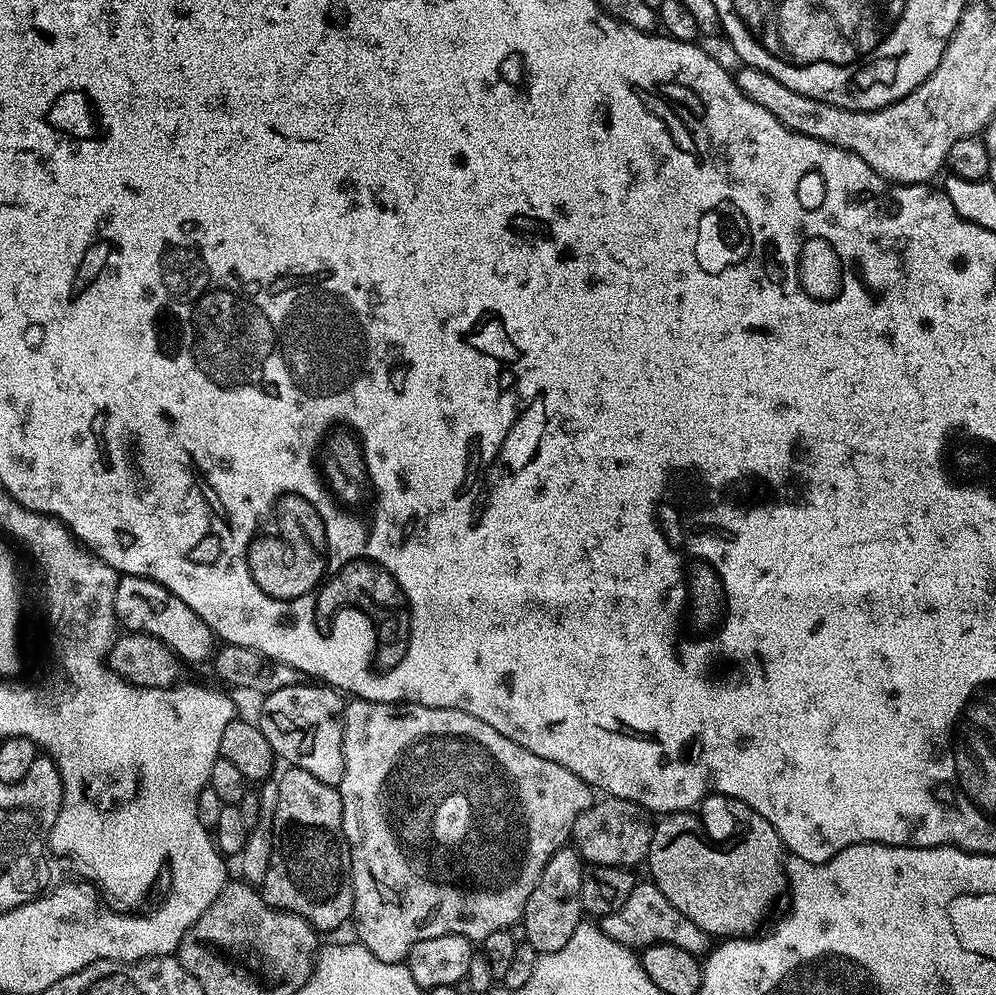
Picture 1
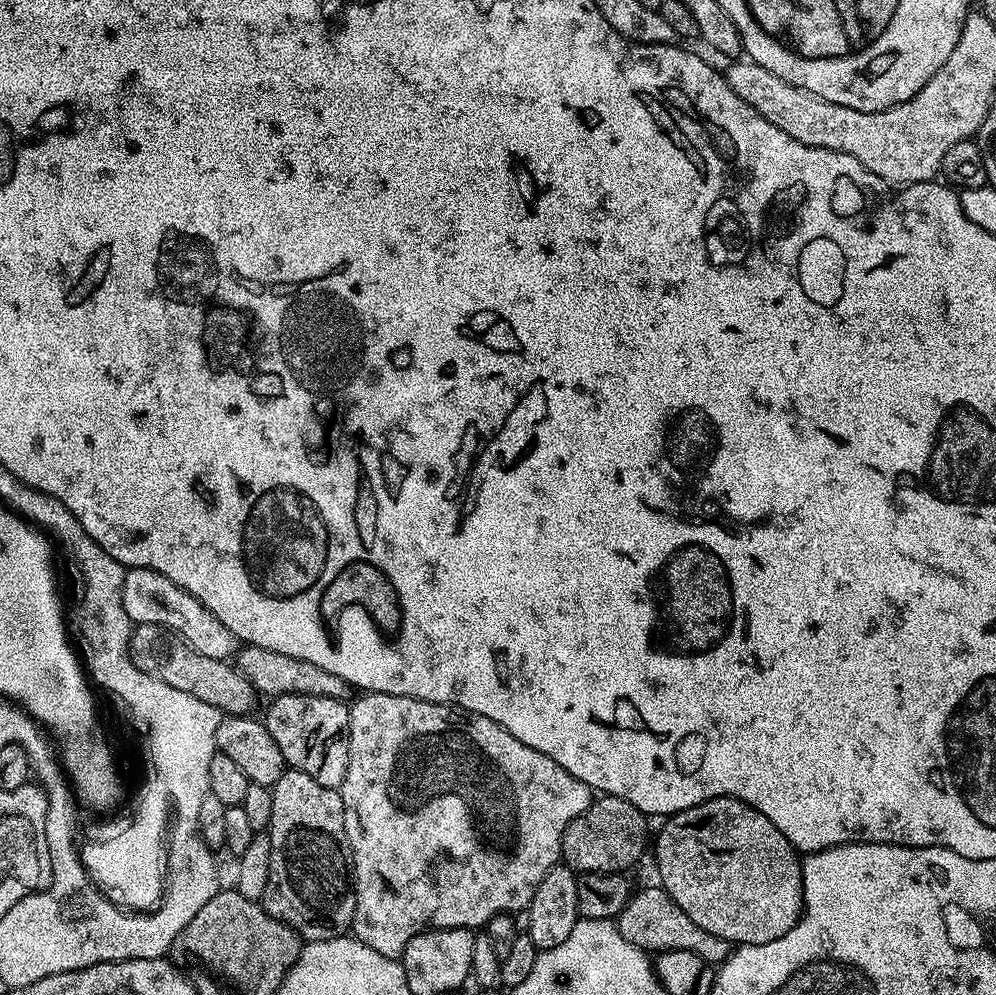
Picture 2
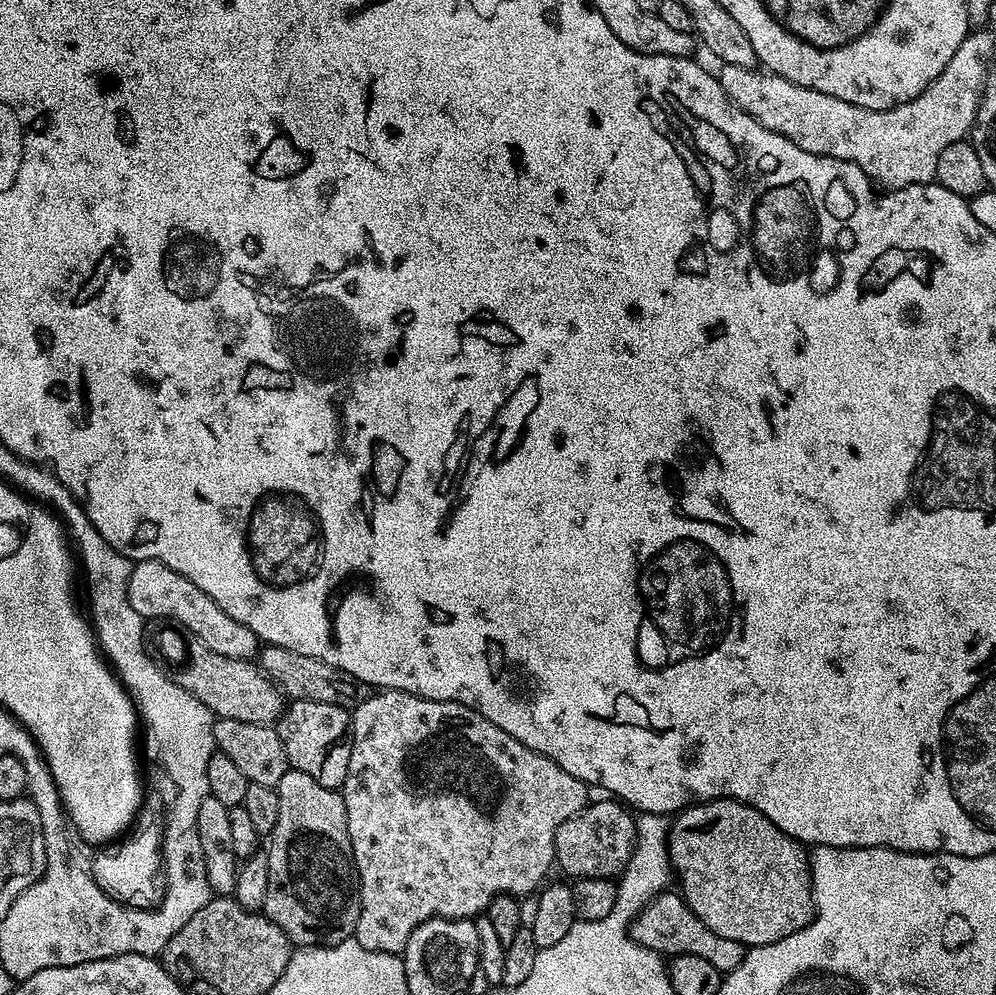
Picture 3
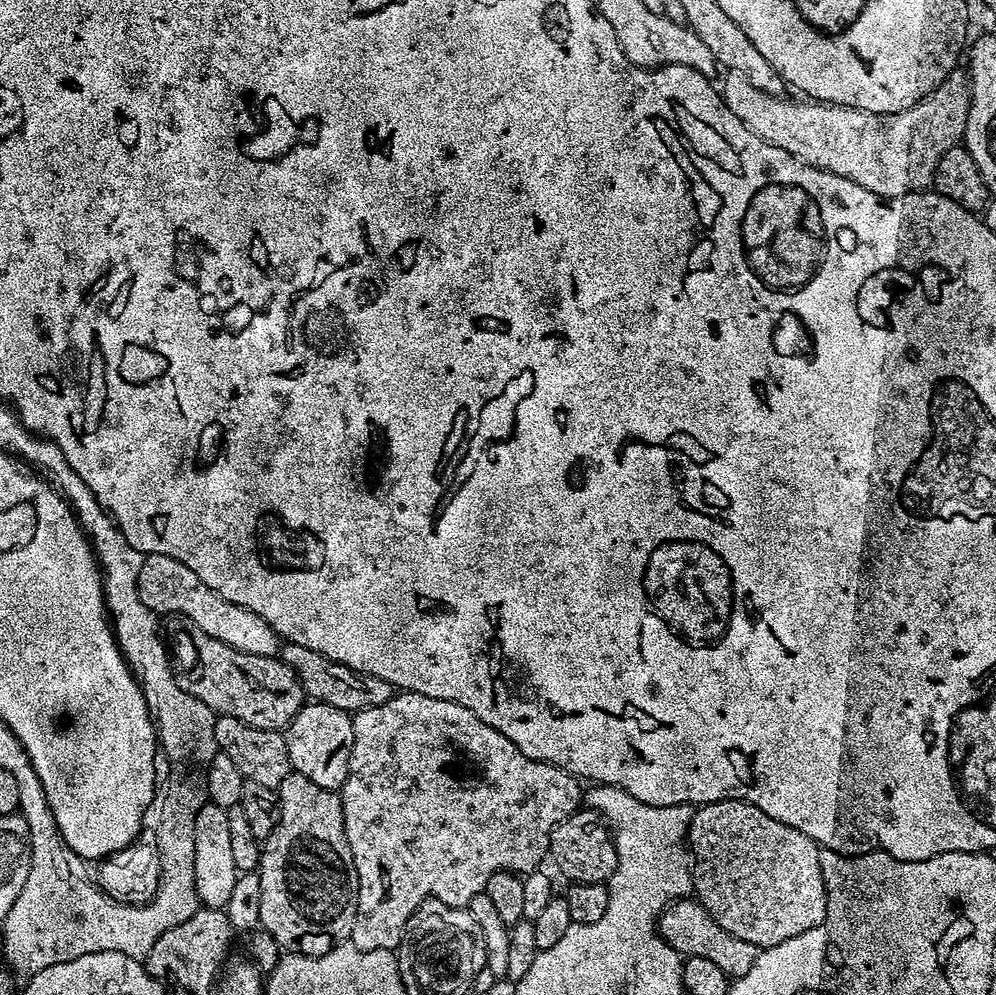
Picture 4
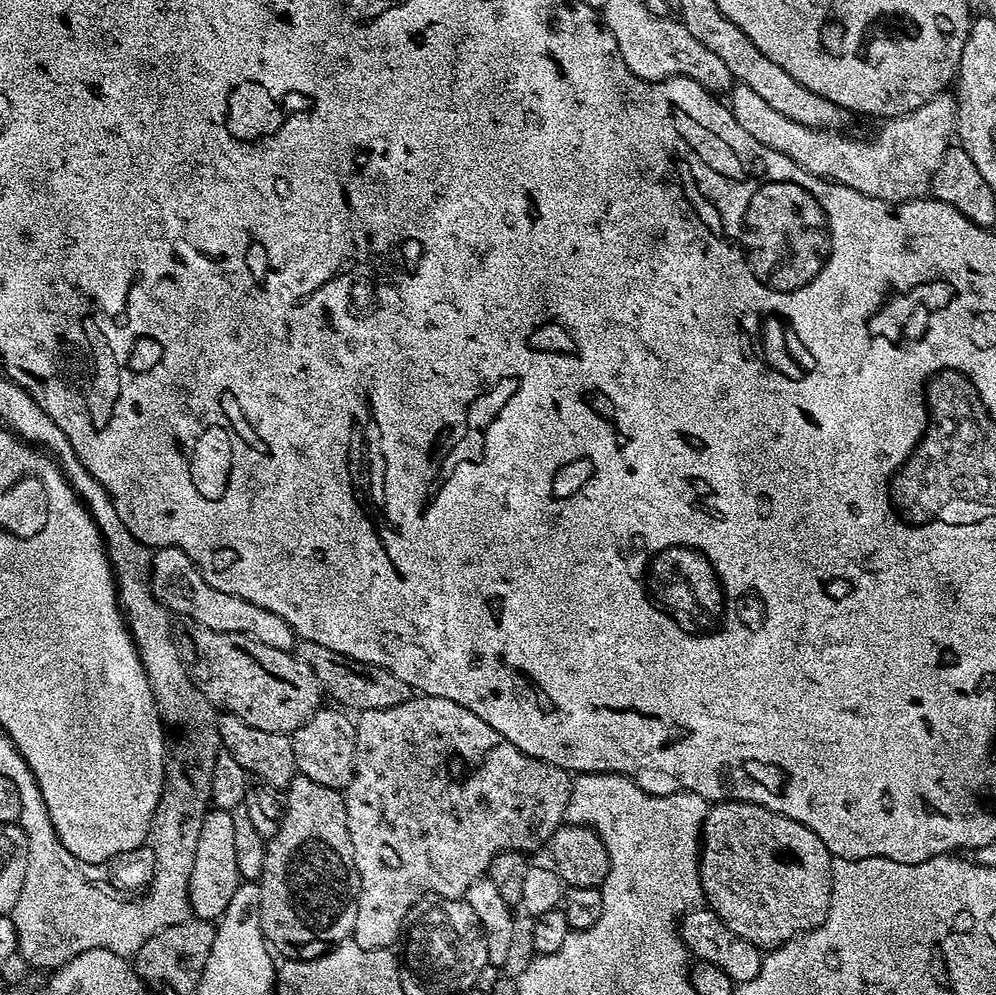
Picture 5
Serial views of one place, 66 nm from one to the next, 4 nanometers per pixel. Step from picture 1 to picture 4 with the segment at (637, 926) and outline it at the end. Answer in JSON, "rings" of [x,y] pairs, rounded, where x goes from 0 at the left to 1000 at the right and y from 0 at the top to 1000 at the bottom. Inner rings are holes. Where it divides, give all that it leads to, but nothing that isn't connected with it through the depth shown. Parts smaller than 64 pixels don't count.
{"rings":[[[698,903],[678,906],[667,914],[661,926],[663,942],[673,952],[682,957],[684,962],[710,963],[718,967],[733,983],[749,979],[753,971],[757,971],[761,954],[753,947],[745,947],[745,943],[737,943],[733,935],[725,935],[717,923],[713,923],[710,915]]]}

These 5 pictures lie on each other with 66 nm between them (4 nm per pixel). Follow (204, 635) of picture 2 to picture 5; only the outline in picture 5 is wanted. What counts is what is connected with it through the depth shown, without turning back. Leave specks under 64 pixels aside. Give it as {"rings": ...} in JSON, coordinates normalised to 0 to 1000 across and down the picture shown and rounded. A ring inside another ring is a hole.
{"rings":[[[159,551],[154,554],[153,595],[170,616],[194,623],[203,629],[211,629],[211,633],[242,635],[284,655],[293,655],[299,646],[297,634],[289,628],[287,621],[279,621],[279,617],[271,617],[271,613],[255,609],[255,605],[247,605],[247,601],[215,593],[215,589],[211,589],[211,585],[203,581],[196,565],[178,551]]]}

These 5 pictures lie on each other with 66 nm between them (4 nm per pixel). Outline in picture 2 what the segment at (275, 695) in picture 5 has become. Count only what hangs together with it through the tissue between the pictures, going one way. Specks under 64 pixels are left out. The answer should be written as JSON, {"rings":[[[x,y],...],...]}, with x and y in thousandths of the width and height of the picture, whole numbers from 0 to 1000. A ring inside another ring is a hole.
{"rings":[[[158,627],[136,628],[129,656],[139,673],[160,681],[169,689],[175,689],[177,693],[187,693],[189,697],[196,697],[203,702],[203,706],[215,710],[223,718],[244,720],[252,717],[253,707],[259,704],[257,692],[230,664],[207,661],[199,657],[188,645]]]}

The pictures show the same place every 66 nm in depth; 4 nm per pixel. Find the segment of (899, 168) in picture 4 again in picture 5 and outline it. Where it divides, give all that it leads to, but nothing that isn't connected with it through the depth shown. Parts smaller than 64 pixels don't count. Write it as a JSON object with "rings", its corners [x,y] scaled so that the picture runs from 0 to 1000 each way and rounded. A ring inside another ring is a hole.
{"rings":[[[740,83],[733,93],[733,108],[741,127],[761,139],[765,147],[773,147],[781,155],[789,155],[805,171],[809,171],[818,177],[824,177],[826,181],[834,181],[837,185],[853,187],[853,191],[861,191],[861,195],[869,195],[873,199],[888,201],[891,205],[909,205],[911,201],[925,200],[935,190],[936,180],[950,155],[950,151],[957,144],[960,132],[960,97],[956,94],[939,96],[934,103],[930,103],[922,111],[918,111],[909,117],[897,117],[889,120],[888,125],[881,131],[881,141],[854,141],[842,132],[827,133],[823,129],[805,127],[805,123],[797,123],[789,119],[777,107],[771,106],[753,86]]]}

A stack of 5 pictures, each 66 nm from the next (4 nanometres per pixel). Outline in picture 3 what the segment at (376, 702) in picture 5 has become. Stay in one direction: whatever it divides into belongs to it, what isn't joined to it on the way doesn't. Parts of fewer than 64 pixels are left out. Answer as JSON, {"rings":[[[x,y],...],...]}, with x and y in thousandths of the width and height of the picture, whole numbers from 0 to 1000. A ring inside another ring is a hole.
{"rings":[[[270,647],[262,650],[259,656],[261,674],[270,679],[283,692],[286,701],[293,704],[310,704],[311,706],[327,706],[340,712],[355,714],[371,697],[370,688],[355,682],[347,673],[339,673],[319,661],[311,661],[311,657],[299,657],[299,653],[287,653],[287,649],[275,649]]]}

